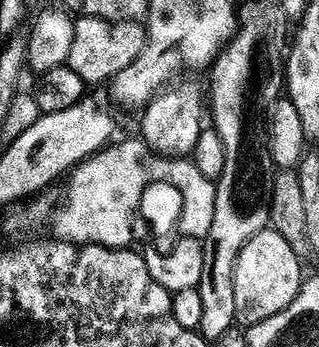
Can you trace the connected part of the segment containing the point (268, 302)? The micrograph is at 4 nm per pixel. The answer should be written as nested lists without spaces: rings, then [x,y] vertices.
[[[269,227],[251,237],[237,259],[233,275],[233,300],[237,303],[236,322],[240,326],[250,327],[265,323],[265,319],[273,319],[277,311],[285,311],[285,307],[289,307],[289,303],[297,299],[303,286],[303,264],[293,247],[289,247],[289,243],[281,239],[281,235],[277,235],[274,229]]]

